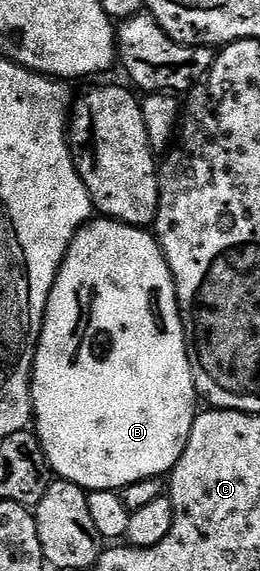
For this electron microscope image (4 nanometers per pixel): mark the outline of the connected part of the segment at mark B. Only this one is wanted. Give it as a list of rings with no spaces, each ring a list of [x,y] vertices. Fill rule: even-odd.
[[[105,217],[91,218],[74,235],[62,267],[54,278],[54,288],[46,302],[46,316],[42,322],[42,332],[38,335],[38,350],[34,352],[34,370],[30,377],[32,427],[44,449],[46,460],[50,462],[51,472],[59,479],[67,479],[85,487],[87,492],[121,492],[123,487],[136,481],[169,476],[176,461],[180,461],[180,453],[184,453],[184,445],[188,445],[196,414],[194,402],[199,402],[199,399],[198,391],[194,388],[190,358],[186,352],[186,330],[180,317],[176,285],[162,246],[145,227],[133,227]]]

